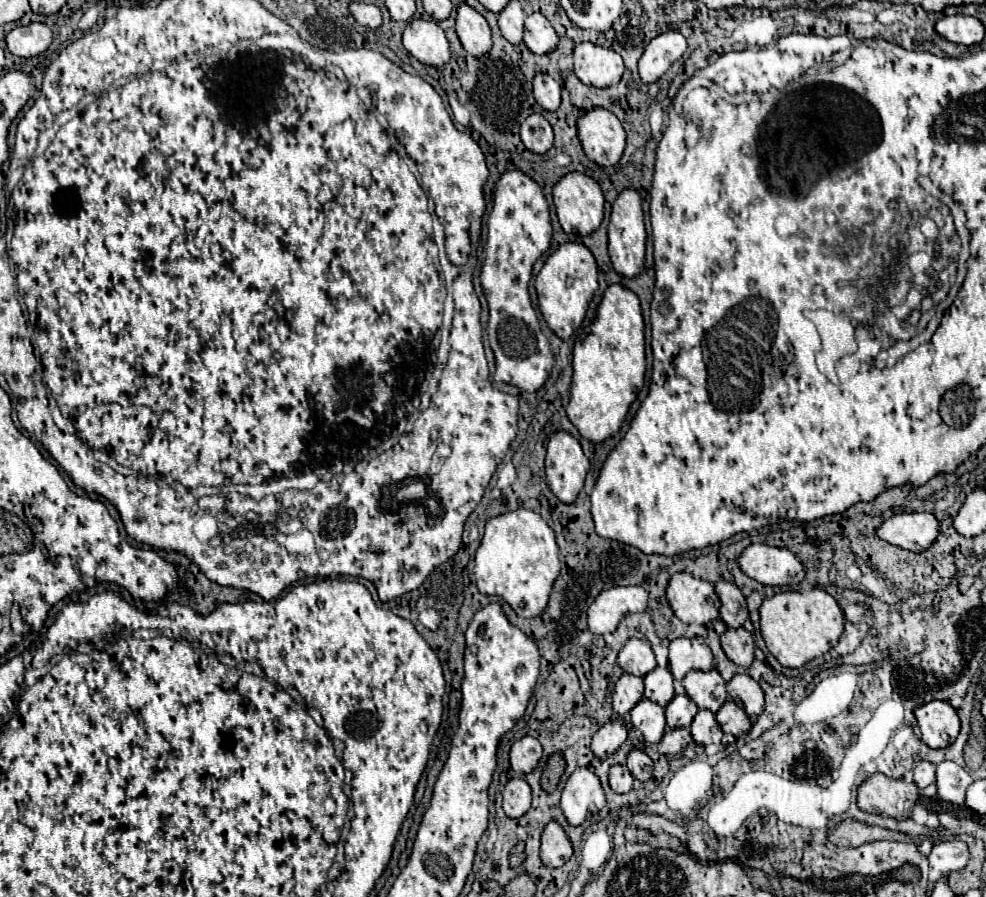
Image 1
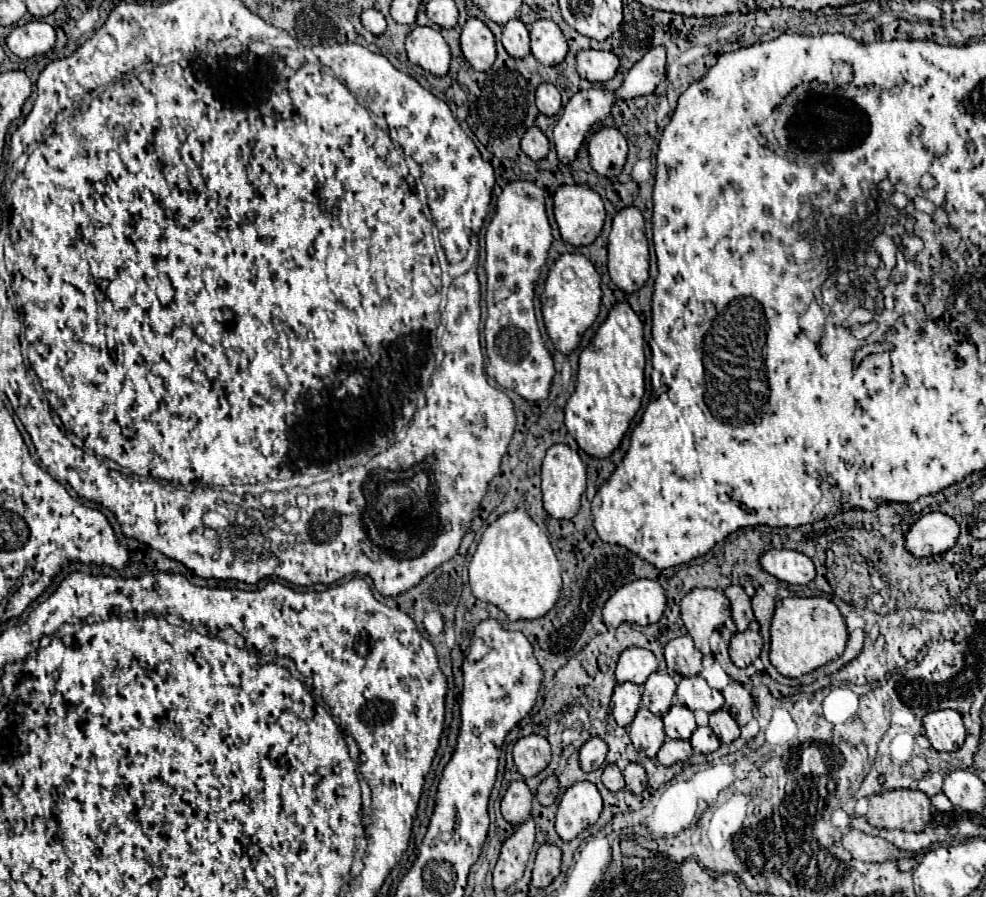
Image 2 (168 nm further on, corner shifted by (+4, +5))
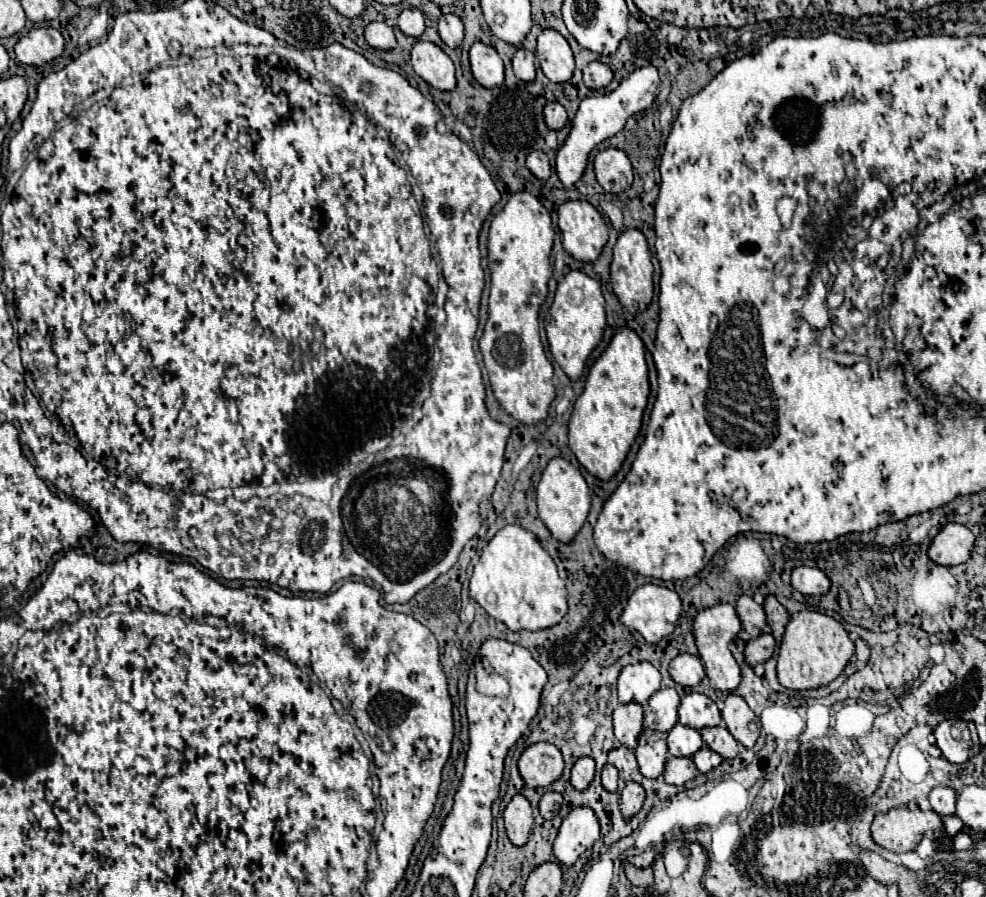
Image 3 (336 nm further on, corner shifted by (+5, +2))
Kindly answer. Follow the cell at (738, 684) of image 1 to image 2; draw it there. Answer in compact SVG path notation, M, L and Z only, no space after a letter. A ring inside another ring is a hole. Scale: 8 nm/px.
M730 682L724 690L724 702L728 712L736 718L736 722L740 726L744 726L750 718L752 718L752 710L754 710L754 698L748 686L740 684L740 682Z

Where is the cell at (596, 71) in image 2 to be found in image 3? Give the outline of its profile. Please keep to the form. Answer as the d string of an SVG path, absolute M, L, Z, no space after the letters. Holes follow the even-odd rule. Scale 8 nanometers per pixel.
M593 61L593 63L589 63L589 65L583 69L583 81L585 81L585 85L587 85L589 89L599 91L599 89L607 87L607 85L611 83L611 79L613 79L613 71L611 71L611 67L605 65L605 63Z

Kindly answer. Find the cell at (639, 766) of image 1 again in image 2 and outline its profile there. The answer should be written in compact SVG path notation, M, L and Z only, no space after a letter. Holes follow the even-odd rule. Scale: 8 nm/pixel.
M632 762L624 768L624 780L626 780L626 788L632 790L634 794L640 794L646 788L646 770L642 764Z

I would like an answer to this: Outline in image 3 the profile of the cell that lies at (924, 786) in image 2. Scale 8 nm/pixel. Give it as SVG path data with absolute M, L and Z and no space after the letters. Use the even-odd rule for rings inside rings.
M935 787L929 793L929 803L931 803L933 811L939 813L941 817L955 815L955 801L957 801L957 793L949 787Z

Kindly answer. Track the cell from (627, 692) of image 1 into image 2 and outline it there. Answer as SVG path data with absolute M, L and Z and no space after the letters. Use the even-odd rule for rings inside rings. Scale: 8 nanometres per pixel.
M632 682L616 684L610 706L612 706L612 716L620 726L628 726L632 722L632 716L640 708L640 696L642 696L642 686Z

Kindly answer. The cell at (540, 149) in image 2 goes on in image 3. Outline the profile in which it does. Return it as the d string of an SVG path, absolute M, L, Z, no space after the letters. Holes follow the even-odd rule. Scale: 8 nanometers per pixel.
M531 151L527 155L527 167L529 167L529 171L537 179L543 179L545 181L551 175L551 165L549 165L549 159L547 159L547 155L543 151Z

